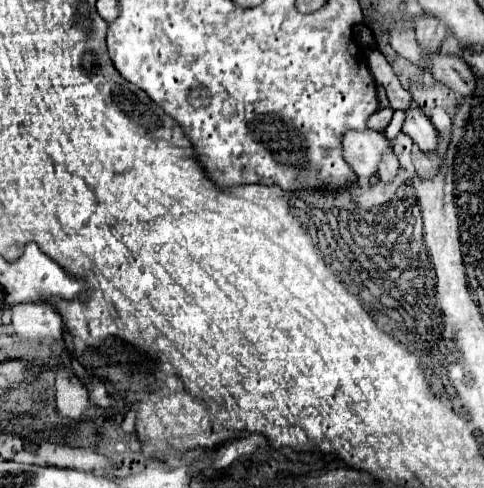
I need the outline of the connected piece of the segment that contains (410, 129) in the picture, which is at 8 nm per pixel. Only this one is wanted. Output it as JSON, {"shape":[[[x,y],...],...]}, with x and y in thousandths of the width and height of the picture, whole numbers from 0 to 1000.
{"shape":[[[853,217],[849,225],[841,225],[833,275],[841,275],[853,287],[853,295],[866,307],[874,307],[878,316],[903,311],[903,266],[886,250],[886,242],[866,230],[862,217]]]}

